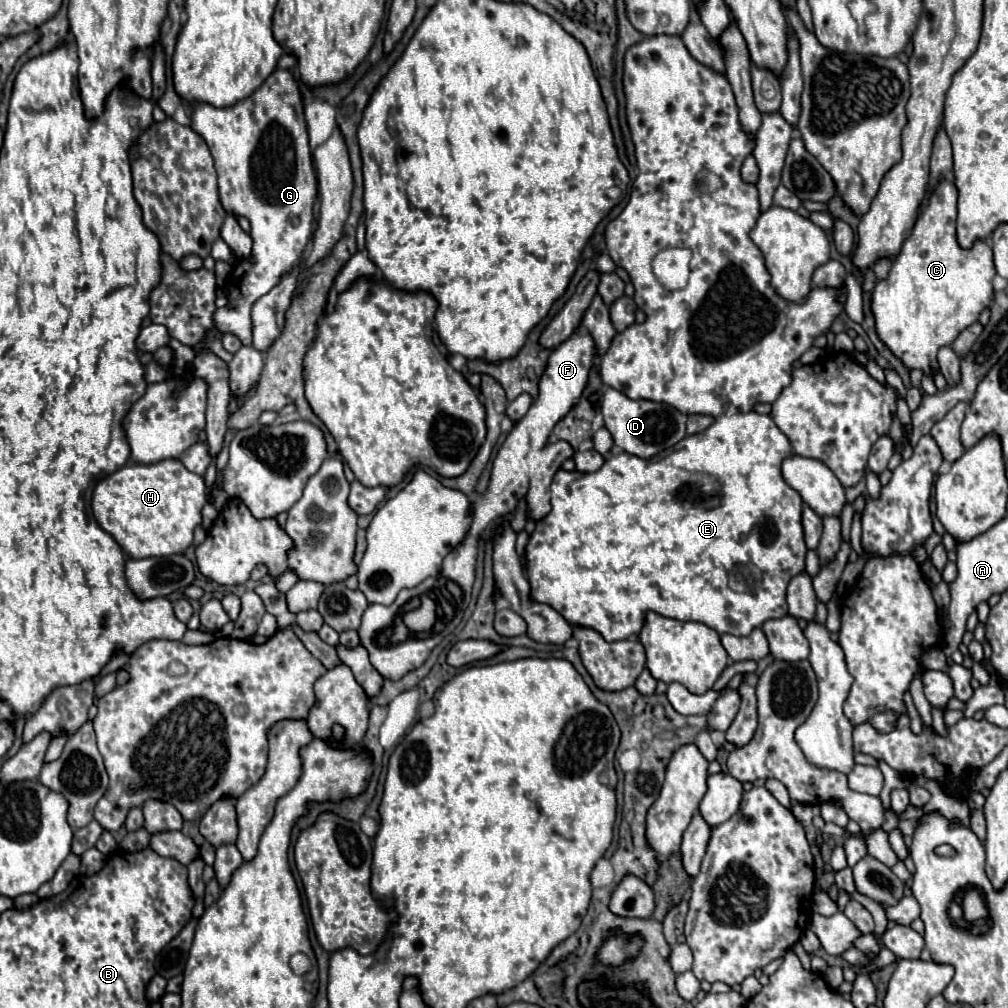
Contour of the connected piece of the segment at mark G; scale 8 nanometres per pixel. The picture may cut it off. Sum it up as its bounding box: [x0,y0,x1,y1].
[191,69,317,345]

